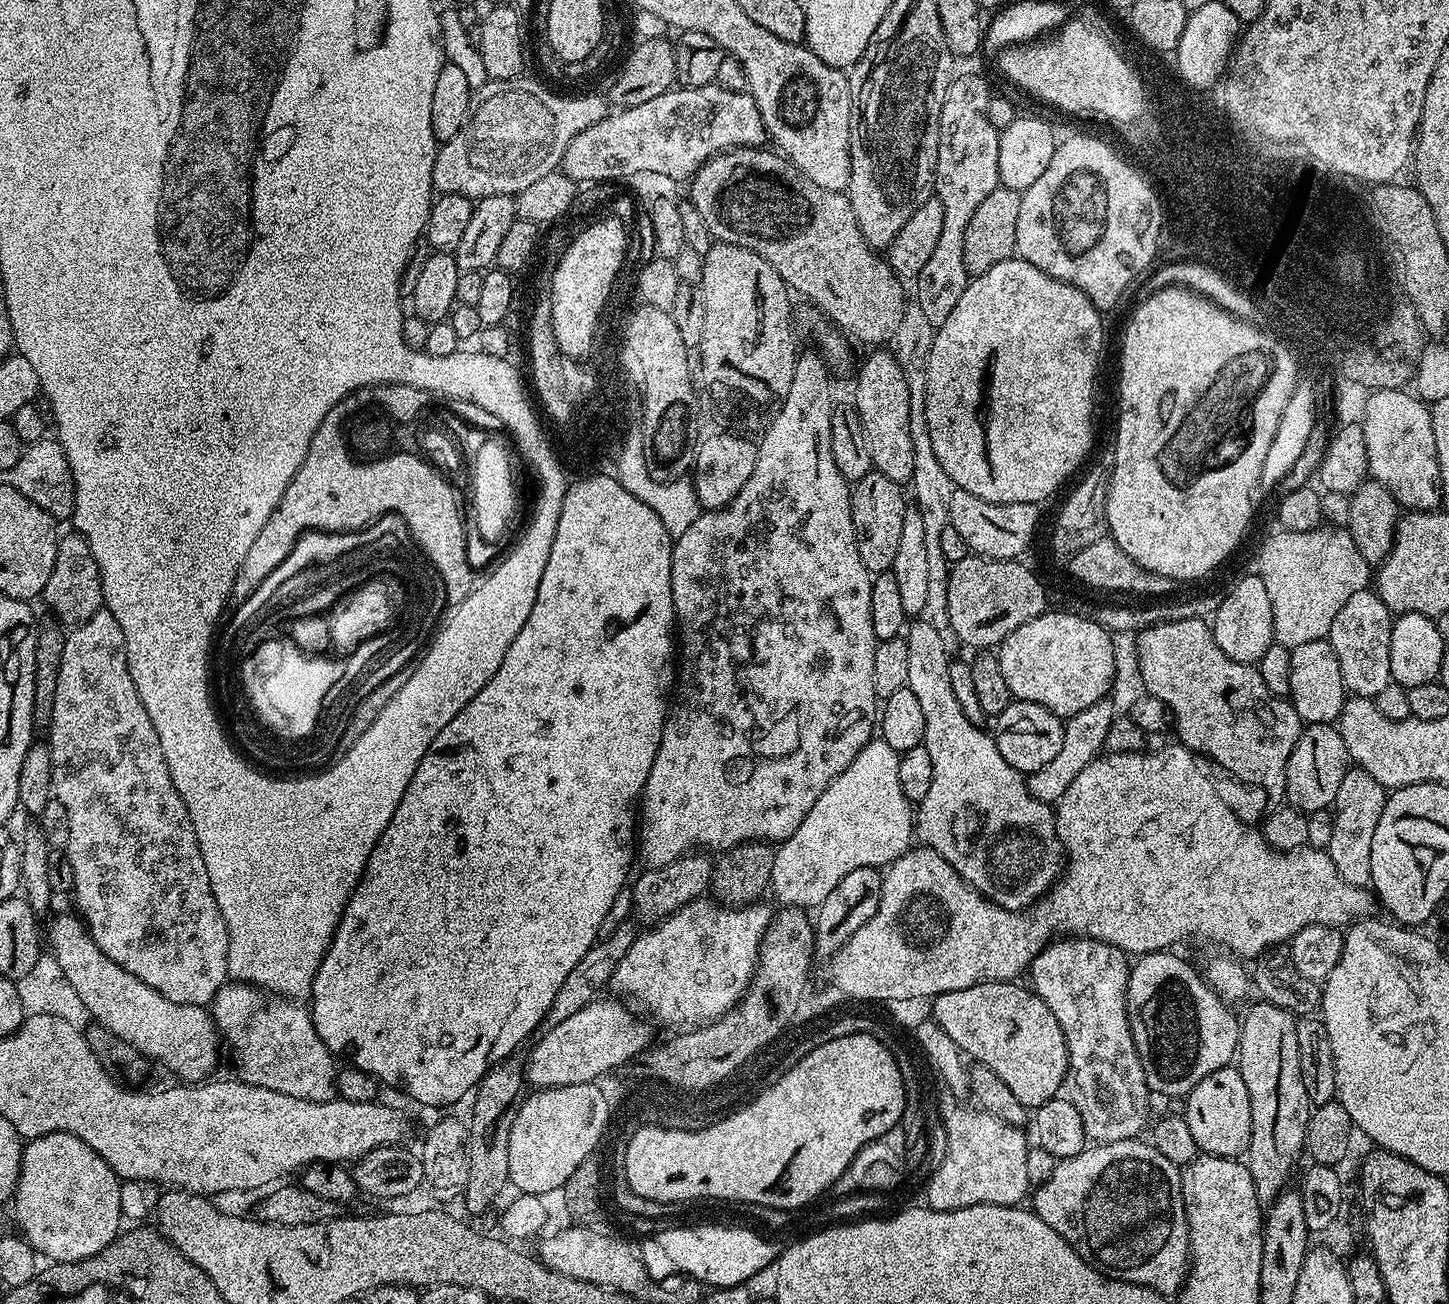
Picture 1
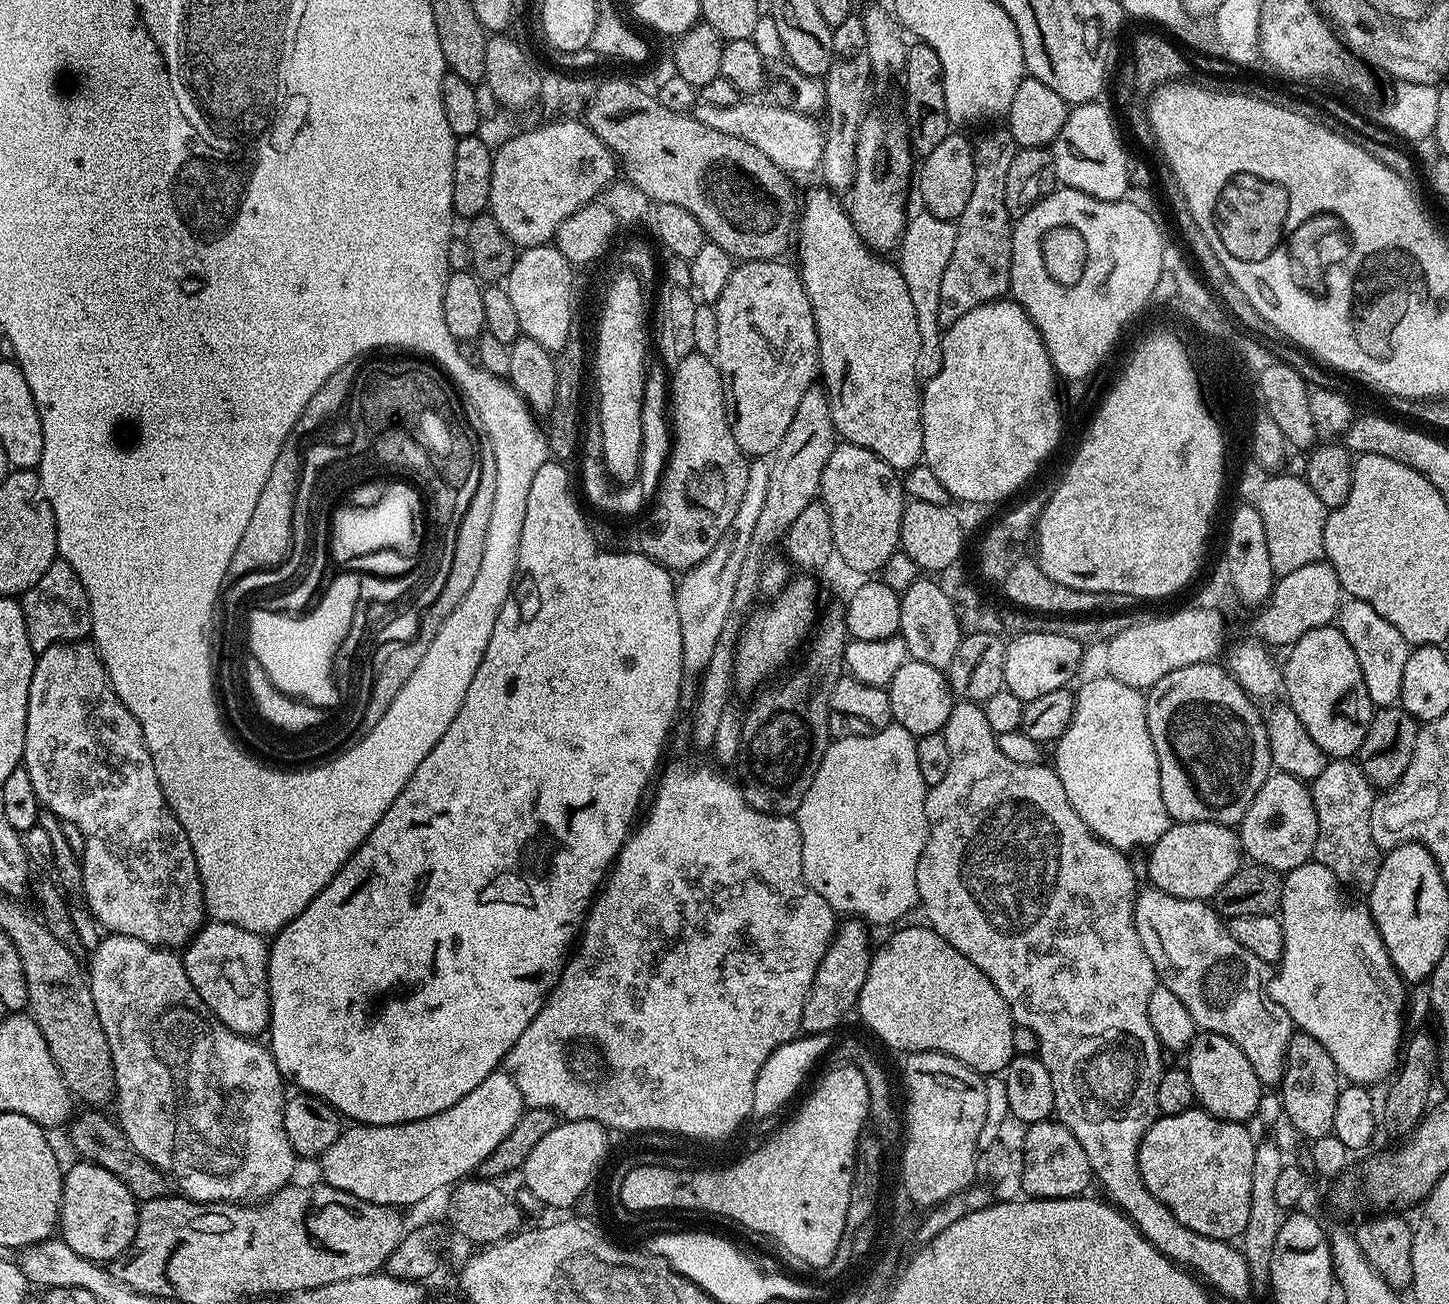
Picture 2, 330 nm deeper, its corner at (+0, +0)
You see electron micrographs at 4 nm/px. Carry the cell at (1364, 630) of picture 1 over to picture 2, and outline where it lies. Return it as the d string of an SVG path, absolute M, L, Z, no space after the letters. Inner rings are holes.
M1351 598L1341 603L1336 613L1335 623L1340 633L1350 642L1350 650L1354 650L1354 658L1358 658L1358 666L1362 670L1362 682L1366 682L1366 694L1370 694L1370 702L1376 708L1391 708L1399 701L1402 694L1402 674L1406 671L1406 658L1410 645L1370 602L1362 602Z

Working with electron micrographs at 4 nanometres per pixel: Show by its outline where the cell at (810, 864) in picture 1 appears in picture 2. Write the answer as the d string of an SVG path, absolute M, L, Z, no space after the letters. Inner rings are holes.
M891 722L885 728L869 736L842 737L833 739L824 752L822 762L818 766L818 774L814 774L814 782L810 782L810 790L806 790L806 798L798 806L794 818L798 822L798 830L802 834L802 874L804 880L826 902L830 902L832 909L837 914L848 918L855 918L872 924L892 924L900 920L913 907L917 907L920 895L918 894L918 858L922 858L922 850L928 841L928 819L926 818L926 798L928 785L922 782L922 773L918 770L918 750L916 749L917 737L912 735L901 724Z

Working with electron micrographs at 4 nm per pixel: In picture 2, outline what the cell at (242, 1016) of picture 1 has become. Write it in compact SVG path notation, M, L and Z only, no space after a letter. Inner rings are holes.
M213 920L207 921L183 949L184 972L191 984L207 1008L234 1033L254 1038L267 1031L270 1010L268 950L267 941L252 931Z

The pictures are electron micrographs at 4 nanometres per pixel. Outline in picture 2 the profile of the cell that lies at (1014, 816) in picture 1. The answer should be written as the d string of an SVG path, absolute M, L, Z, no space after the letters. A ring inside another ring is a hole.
M971 702L953 703L950 718L942 729L946 738L947 753L950 754L950 768L946 770L946 778L938 782L938 786L928 789L926 798L926 818L928 819L928 841L922 850L922 858L918 858L918 904L924 907L923 919L940 935L958 950L958 954L966 954L990 982L1006 998L1006 1006L1010 1006L1012 1019L1017 1025L1029 1028L1040 1043L1038 1055L1040 1061L1050 1070L1050 1082L1054 1086L1055 1119L1059 1120L1082 1142L1082 1150L1086 1150L1086 1158L1090 1158L1095 1179L1100 1180L1102 1187L1108 1191L1107 1199L1121 1212L1125 1212L1138 1200L1150 1202L1150 1190L1140 1177L1136 1165L1136 1155L1140 1149L1140 1139L1146 1129L1158 1119L1158 1084L1162 1073L1160 1055L1162 1049L1154 1030L1150 1026L1150 1018L1146 1014L1146 1006L1150 1006L1150 994L1158 987L1158 977L1150 958L1146 958L1146 950L1142 950L1142 942L1138 938L1138 930L1134 926L1134 906L1138 895L1136 888L1136 872L1127 860L1123 851L1105 844L1088 828L1086 822L1075 813L1070 804L1062 782L1055 767L1035 764L1019 764L1006 758L998 748L996 733L990 730L990 722L986 722L983 707Z

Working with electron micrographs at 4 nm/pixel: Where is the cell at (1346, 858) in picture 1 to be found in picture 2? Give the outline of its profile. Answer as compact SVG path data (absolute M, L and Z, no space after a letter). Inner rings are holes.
M1332 758L1326 770L1311 781L1310 787L1314 810L1318 814L1315 863L1326 866L1345 889L1357 888L1361 894L1371 892L1382 859L1382 849L1370 834L1370 810L1374 799L1372 781L1366 778L1355 759Z

